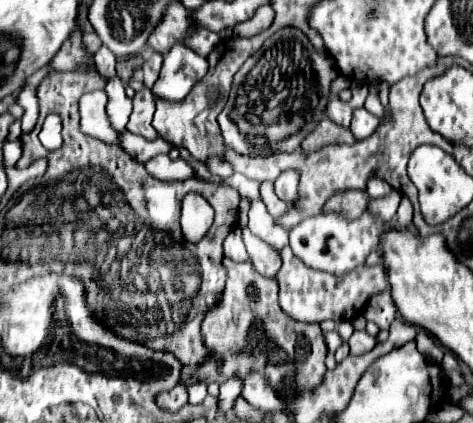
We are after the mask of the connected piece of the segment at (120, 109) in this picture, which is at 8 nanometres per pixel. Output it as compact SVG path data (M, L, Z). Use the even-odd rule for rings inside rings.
M114 76L108 80L106 84L106 94L108 94L108 116L112 126L116 126L116 130L124 130L128 116L132 112L132 100L126 96L124 92L124 82Z

